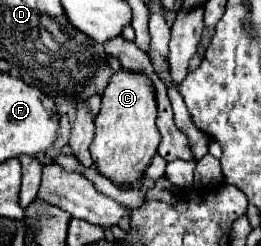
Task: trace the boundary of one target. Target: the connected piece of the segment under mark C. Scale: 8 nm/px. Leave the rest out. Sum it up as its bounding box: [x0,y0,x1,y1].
[91,71,161,189]

